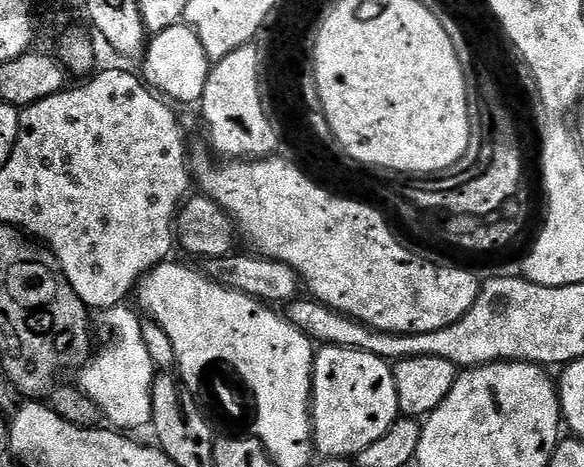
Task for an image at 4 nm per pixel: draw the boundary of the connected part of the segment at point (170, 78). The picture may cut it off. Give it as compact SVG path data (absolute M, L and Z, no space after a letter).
M179 23L153 34L149 38L142 63L141 76L147 86L163 98L171 102L179 101L182 105L201 102L212 62L208 51L204 51L204 43L200 43L200 35L196 35L196 31L192 31L189 25Z

